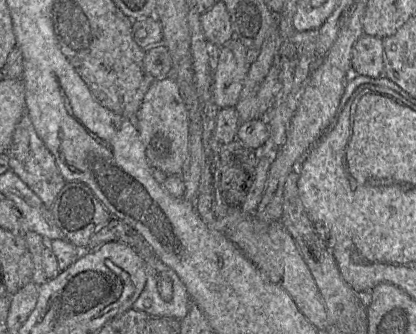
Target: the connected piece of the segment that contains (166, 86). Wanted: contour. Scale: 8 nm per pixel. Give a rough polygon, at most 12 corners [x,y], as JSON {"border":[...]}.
{"border":[[173,76],[150,79],[134,120],[151,168],[180,175],[187,108]]}

